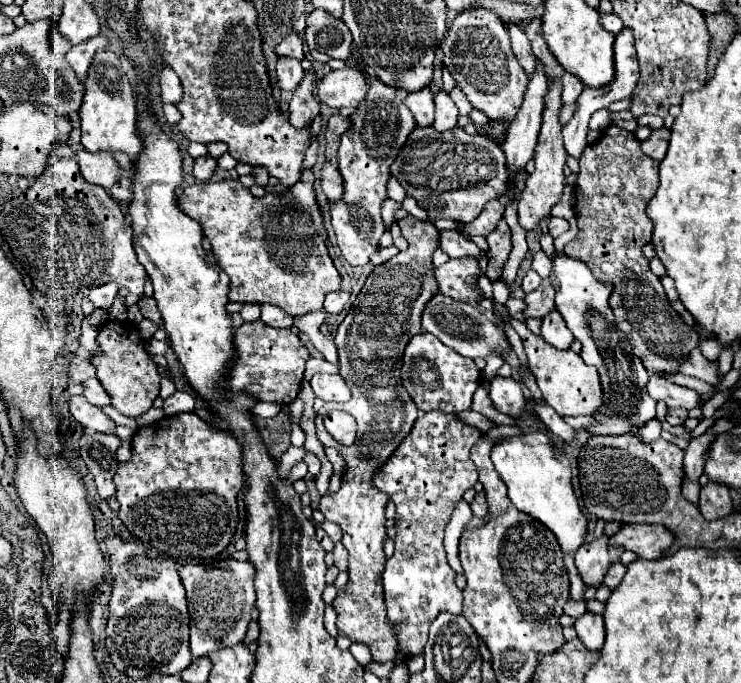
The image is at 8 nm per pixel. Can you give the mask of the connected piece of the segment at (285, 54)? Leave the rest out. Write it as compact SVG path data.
M287 34L283 38L283 42L277 46L277 56L279 58L297 58L297 60L303 60L305 58L305 52L303 52L303 42L299 40L297 34Z

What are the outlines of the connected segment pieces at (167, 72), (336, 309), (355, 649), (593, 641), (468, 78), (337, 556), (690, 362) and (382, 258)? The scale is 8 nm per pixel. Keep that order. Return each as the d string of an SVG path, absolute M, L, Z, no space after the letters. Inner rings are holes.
M165 66L161 70L161 98L165 104L177 104L183 98L183 88L181 82L177 78L177 74L173 74L173 70L169 66Z
M337 290L337 292L329 292L325 296L325 302L323 302L323 308L327 314L339 314L343 308L345 308L345 302L349 300L349 294L343 292L343 290Z
M351 644L349 652L353 654L353 658L355 658L361 666L365 666L367 662L371 662L371 658L369 658L369 648L367 648L367 646L361 646L361 644Z
M585 612L581 618L575 620L575 630L579 640L589 648L589 650L599 650L605 640L605 628L603 628L603 616Z
M465 10L449 24L441 42L443 66L451 72L457 86L463 90L473 108L487 114L491 120L509 120L517 114L529 76L517 66L511 52L509 32L503 22L489 10Z
M337 542L333 548L333 560L335 560L335 566L339 570L347 570L347 550L341 542Z
M693 348L687 354L687 360L679 366L679 372L687 374L687 376L693 376L693 378L699 378L699 380L705 380L713 386L721 380L721 376L717 374L717 362L705 360L703 354L699 352L699 348Z
M389 246L389 248L381 248L381 250L377 250L377 252L373 254L373 258L371 258L371 264L373 264L373 266L379 266L379 264L387 262L389 258L393 258L397 252L399 252L399 250L397 250L395 246Z

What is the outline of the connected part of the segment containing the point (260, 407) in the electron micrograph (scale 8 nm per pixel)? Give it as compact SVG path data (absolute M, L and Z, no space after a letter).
M255 402L251 406L251 414L253 416L261 416L261 418L273 418L279 412L283 412L281 404L267 404L267 402Z

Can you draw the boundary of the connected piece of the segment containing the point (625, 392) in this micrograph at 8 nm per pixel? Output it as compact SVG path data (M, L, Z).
M555 252L553 268L549 274L549 282L555 288L555 308L563 316L567 328L573 336L583 344L581 358L587 364L595 364L601 374L603 384L603 406L593 416L599 424L585 428L589 434L627 434L633 428L643 426L651 418L655 418L655 402L649 398L645 390L645 382L649 380L649 372L641 364L641 360L633 354L625 334L615 326L613 312L609 308L611 286L597 282L591 270L577 258Z

